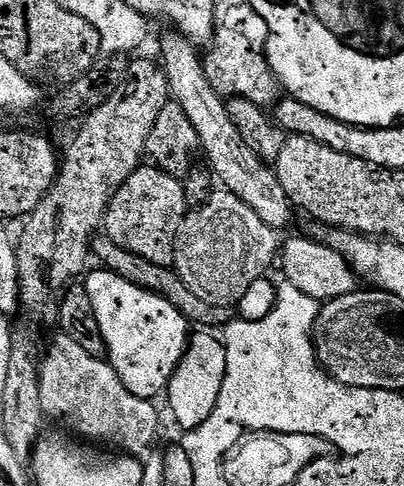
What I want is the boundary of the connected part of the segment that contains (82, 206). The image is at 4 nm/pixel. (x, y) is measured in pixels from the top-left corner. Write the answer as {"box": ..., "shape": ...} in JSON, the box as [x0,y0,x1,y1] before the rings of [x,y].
{"box":[16,59,170,324],"shape":[[[134,59],[128,72],[114,94],[100,107],[91,110],[82,121],[80,131],[69,145],[57,170],[54,185],[42,202],[25,220],[25,227],[16,243],[16,264],[18,265],[19,293],[21,308],[26,309],[31,319],[42,324],[57,324],[63,294],[77,282],[87,270],[91,258],[92,240],[101,230],[104,215],[115,191],[137,170],[144,159],[150,132],[170,102],[169,81],[163,66]]]}

